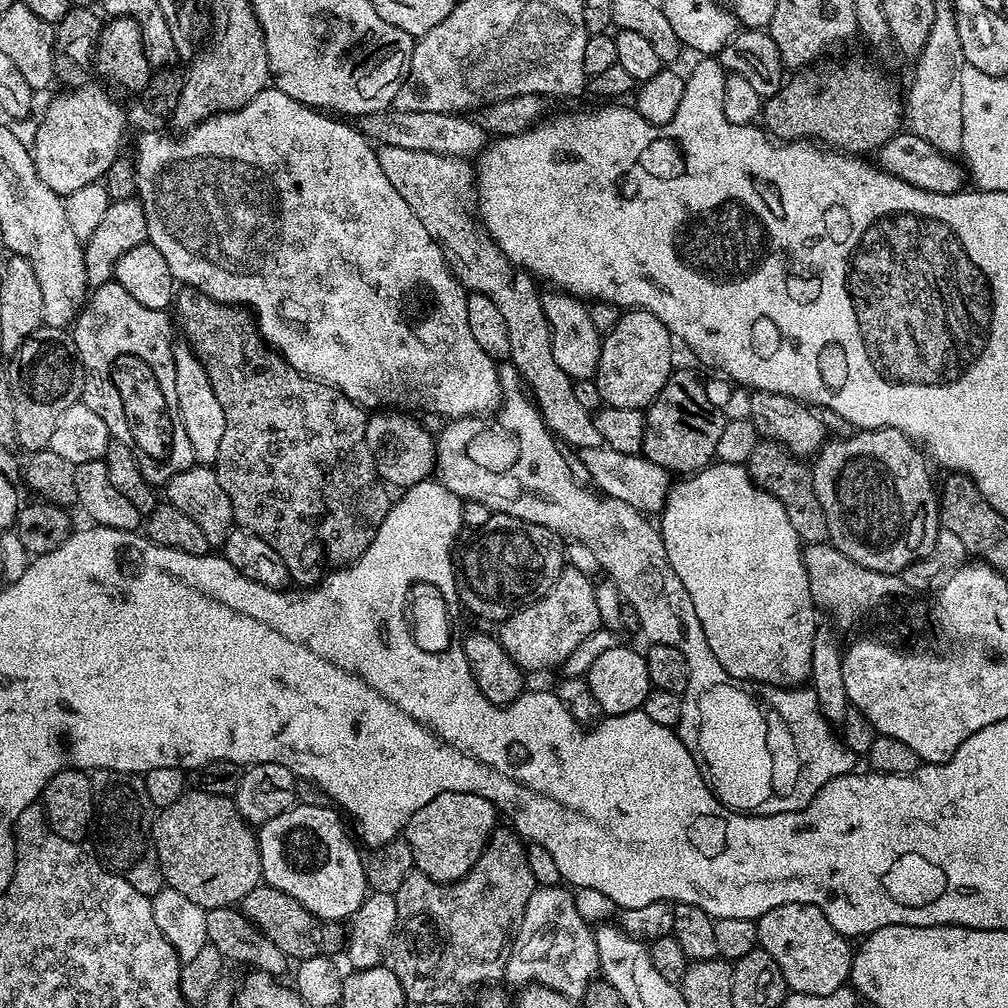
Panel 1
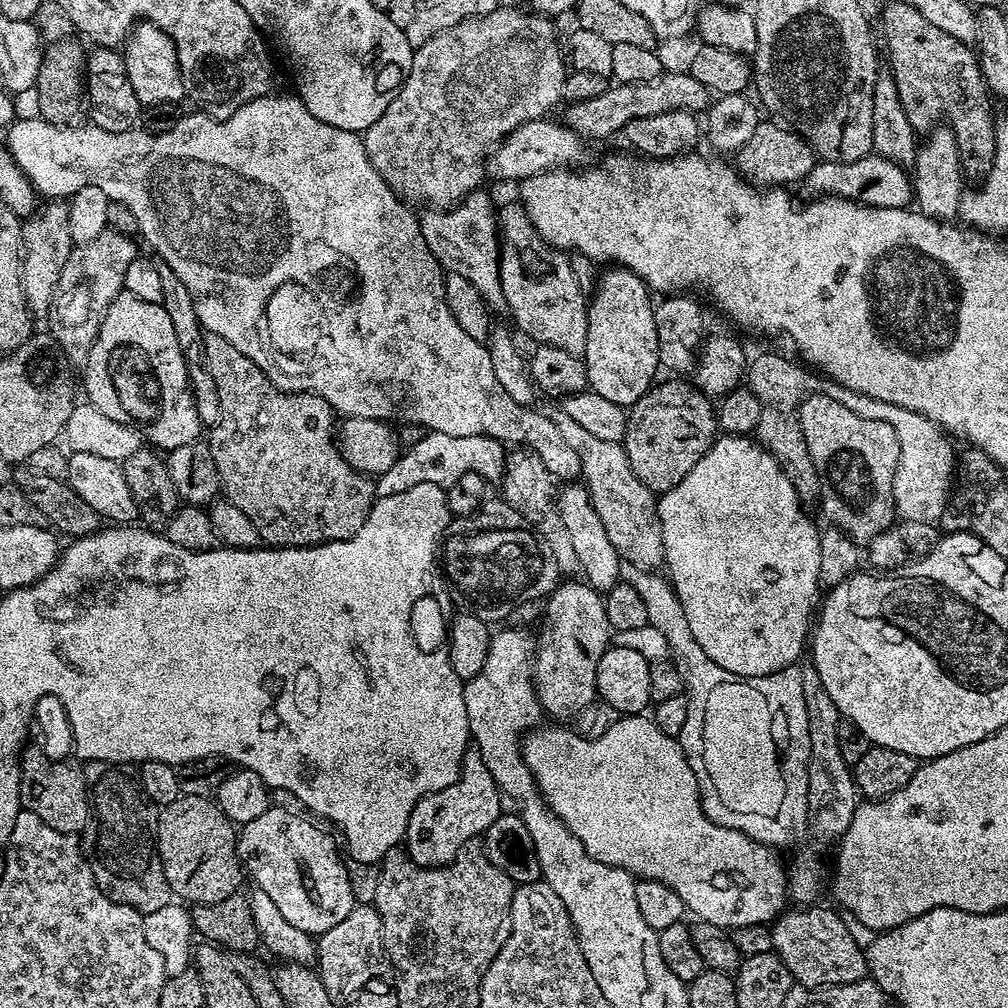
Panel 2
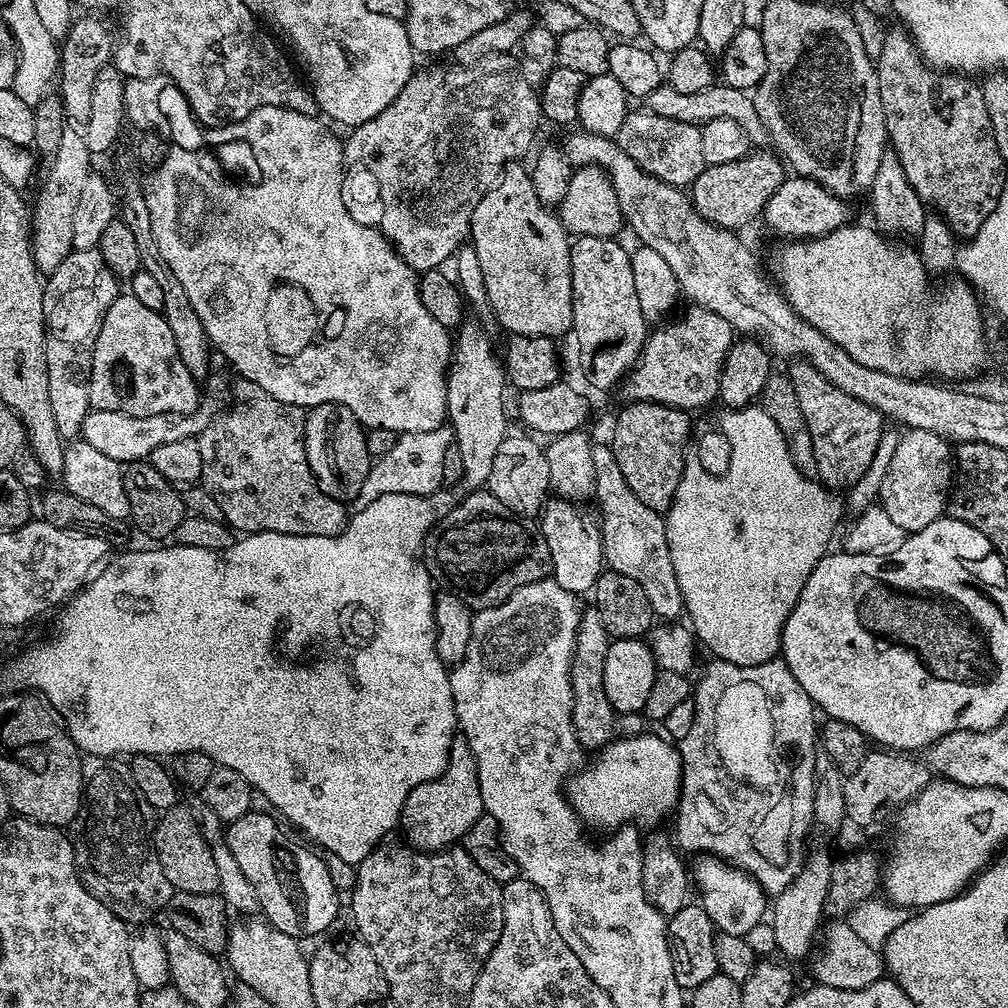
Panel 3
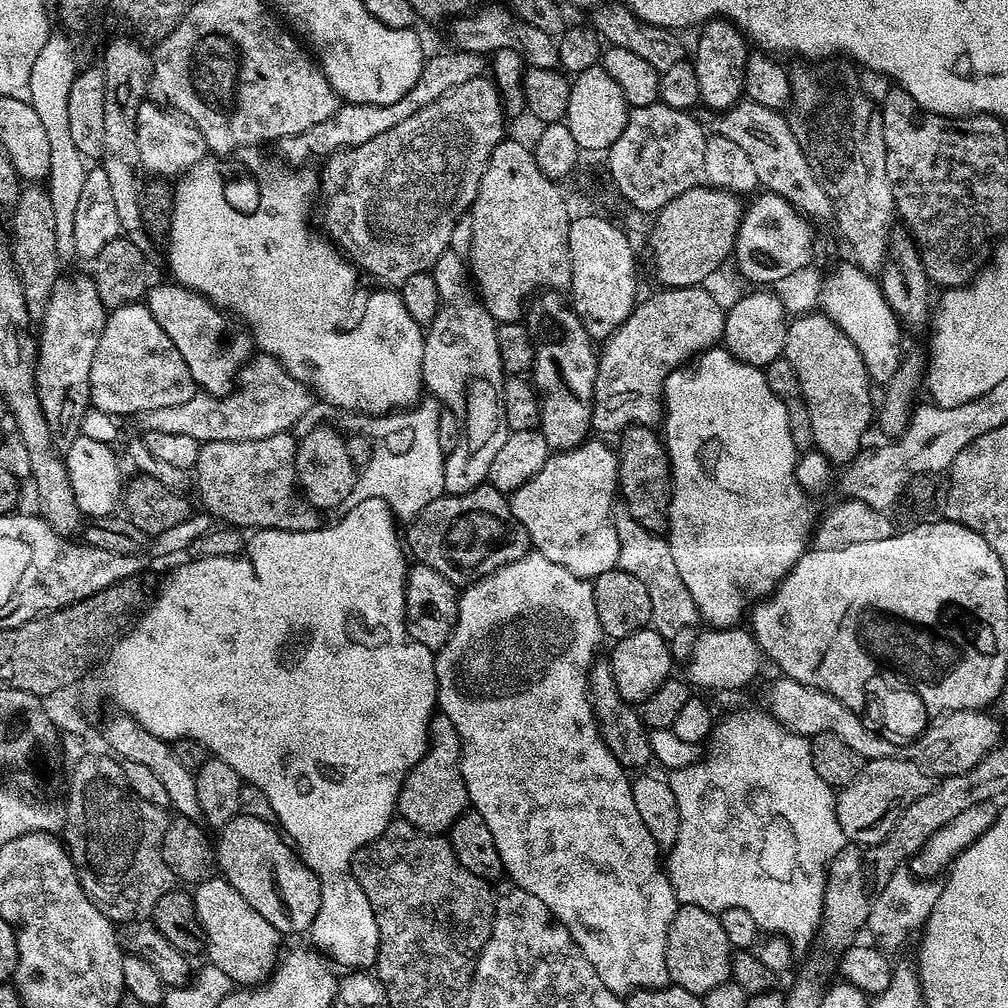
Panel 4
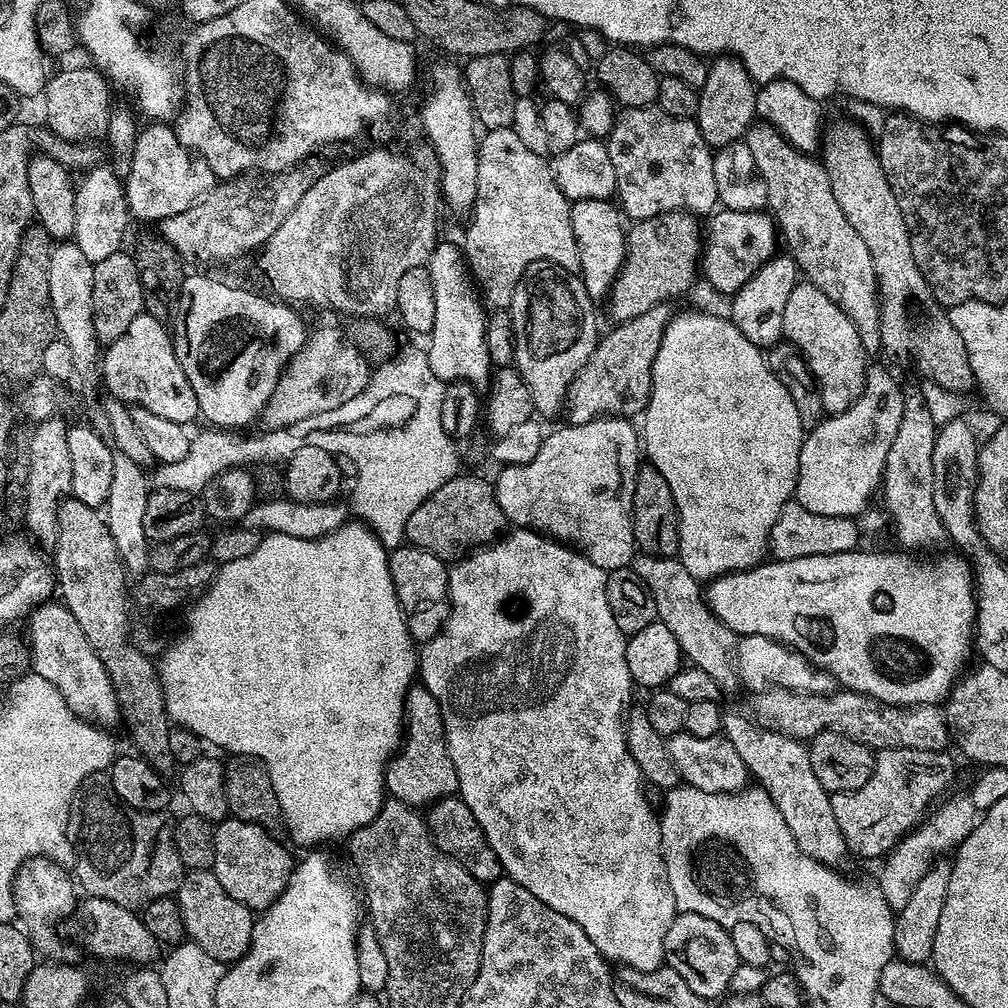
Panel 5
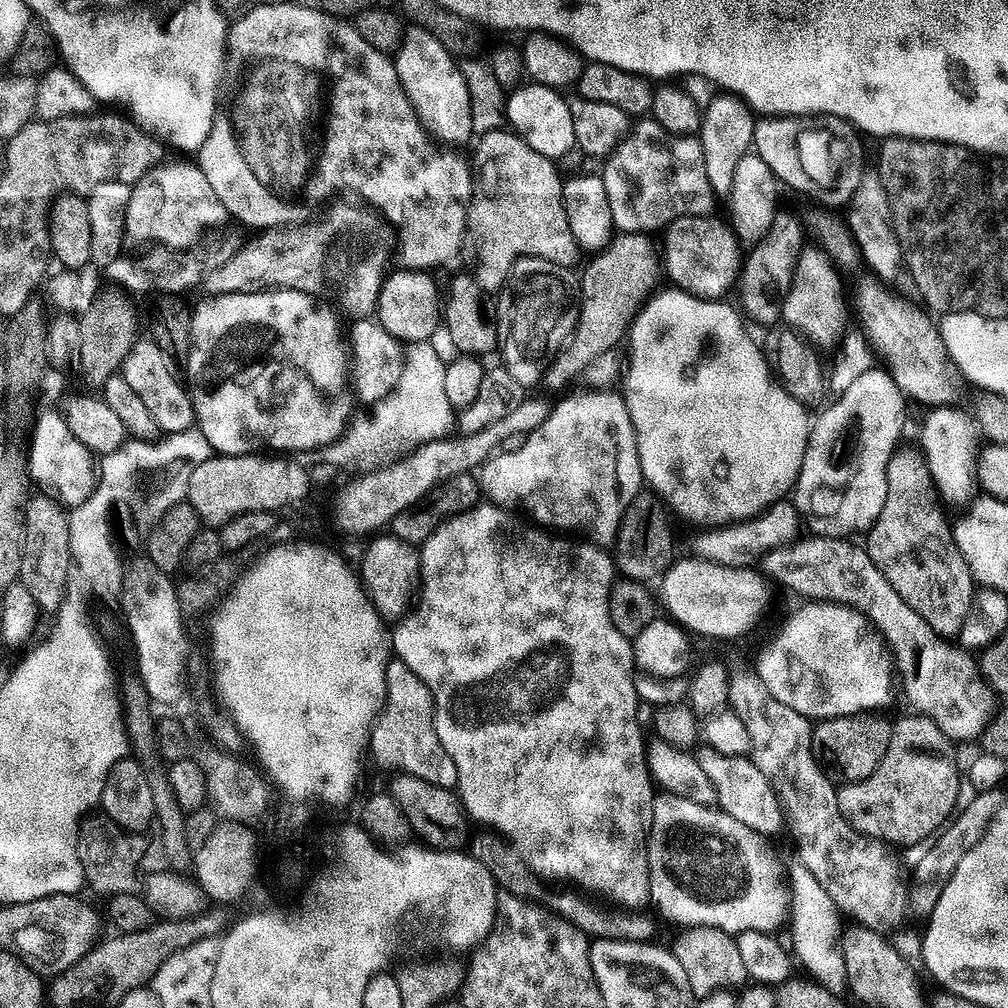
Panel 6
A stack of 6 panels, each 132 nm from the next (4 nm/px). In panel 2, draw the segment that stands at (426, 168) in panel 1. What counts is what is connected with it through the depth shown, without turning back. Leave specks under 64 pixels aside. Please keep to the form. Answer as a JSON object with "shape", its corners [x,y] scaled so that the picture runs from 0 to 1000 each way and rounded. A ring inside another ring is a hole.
{"shape":[[[480,188],[467,190],[461,198],[451,202],[443,208],[425,208],[422,214],[416,215],[415,221],[419,228],[419,236],[423,236],[423,244],[429,248],[431,256],[436,260],[441,271],[449,270],[458,272],[465,280],[470,280],[470,288],[478,292],[478,296],[484,301],[489,311],[503,311],[504,301],[498,292],[498,280],[496,279],[496,232],[494,229],[494,206],[488,203],[486,195]],[[559,407],[553,408],[550,416],[554,431],[558,431],[558,436],[567,443],[569,450],[573,450],[578,479],[611,548],[628,563],[654,564],[651,563],[659,560],[659,539],[657,518],[651,505],[653,492],[637,482],[629,466],[625,466],[618,439],[597,438],[589,435],[589,431],[583,430],[578,423],[573,423],[573,419],[569,419],[569,415],[563,413]]]}

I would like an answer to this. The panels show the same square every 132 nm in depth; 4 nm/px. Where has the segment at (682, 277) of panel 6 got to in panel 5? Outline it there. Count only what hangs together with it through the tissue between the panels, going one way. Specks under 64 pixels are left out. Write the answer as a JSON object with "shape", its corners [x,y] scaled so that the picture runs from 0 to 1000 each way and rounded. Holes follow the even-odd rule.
{"shape":[[[719,205],[707,209],[701,218],[696,226],[696,249],[692,259],[697,277],[699,274],[703,284],[714,290],[729,292],[757,262],[771,253],[770,219],[758,208],[737,210]]]}

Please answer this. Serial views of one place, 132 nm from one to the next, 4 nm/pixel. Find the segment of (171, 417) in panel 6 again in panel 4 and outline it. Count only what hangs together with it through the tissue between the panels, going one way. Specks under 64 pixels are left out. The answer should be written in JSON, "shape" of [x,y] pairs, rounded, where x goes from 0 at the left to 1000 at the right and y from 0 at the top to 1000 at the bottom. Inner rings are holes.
{"shape":[[[143,300],[125,302],[106,311],[103,326],[97,335],[97,347],[93,347],[89,373],[93,373],[93,377],[101,381],[101,403],[96,403],[97,408],[103,408],[112,415],[131,412],[134,414],[143,409],[143,403],[151,403],[151,407],[161,407],[161,403],[177,403],[177,399],[188,399],[188,395],[196,389],[194,376],[188,371],[188,363],[185,363],[181,351],[177,351],[177,343],[169,339],[165,327],[157,323],[153,312],[149,312],[147,303]]]}

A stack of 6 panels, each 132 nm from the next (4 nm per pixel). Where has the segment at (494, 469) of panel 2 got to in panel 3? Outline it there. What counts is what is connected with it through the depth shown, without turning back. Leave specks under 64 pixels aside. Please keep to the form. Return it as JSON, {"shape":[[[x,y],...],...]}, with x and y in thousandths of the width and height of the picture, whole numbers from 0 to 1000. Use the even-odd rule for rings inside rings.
{"shape":[[[438,423],[422,429],[403,429],[392,434],[393,437],[385,444],[381,453],[370,459],[363,478],[359,478],[359,486],[351,493],[354,505],[367,502],[379,490],[409,490],[411,492],[428,493],[429,488],[438,484],[440,471],[438,458],[442,446],[449,443],[449,429],[444,423]]]}

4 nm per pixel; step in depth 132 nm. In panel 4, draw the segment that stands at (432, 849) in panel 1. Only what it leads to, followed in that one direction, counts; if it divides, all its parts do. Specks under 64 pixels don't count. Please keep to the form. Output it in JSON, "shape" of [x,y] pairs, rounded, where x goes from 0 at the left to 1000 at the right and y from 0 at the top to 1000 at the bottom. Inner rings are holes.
{"shape":[[[439,708],[430,709],[425,721],[425,743],[421,745],[421,750],[407,764],[407,768],[399,776],[395,796],[393,797],[396,813],[409,817],[410,822],[421,827],[440,827],[447,822],[459,806],[465,805],[464,785],[462,776],[458,772],[456,763],[456,729],[454,724],[450,724],[450,716]]]}

